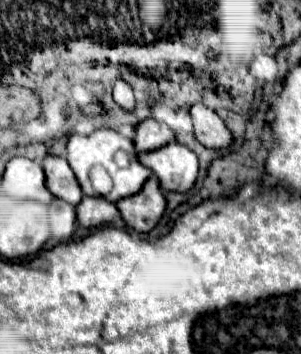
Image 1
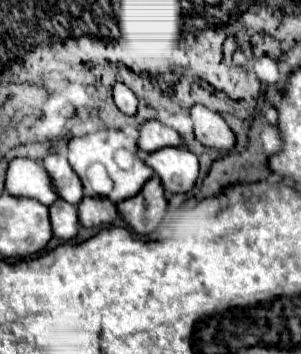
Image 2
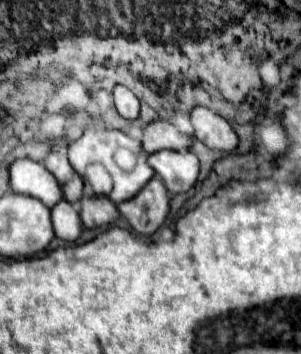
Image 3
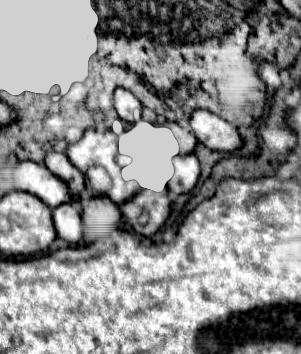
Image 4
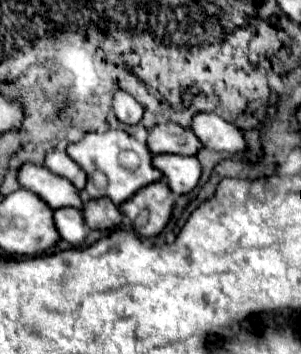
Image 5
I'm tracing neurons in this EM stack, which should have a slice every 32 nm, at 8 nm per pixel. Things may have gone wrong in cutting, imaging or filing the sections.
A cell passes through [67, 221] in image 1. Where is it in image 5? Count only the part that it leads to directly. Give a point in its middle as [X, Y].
[69, 222]

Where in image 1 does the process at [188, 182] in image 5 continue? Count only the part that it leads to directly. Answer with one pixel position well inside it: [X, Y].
[176, 165]

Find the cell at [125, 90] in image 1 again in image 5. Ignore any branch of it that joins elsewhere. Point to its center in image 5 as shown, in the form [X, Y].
[128, 110]

